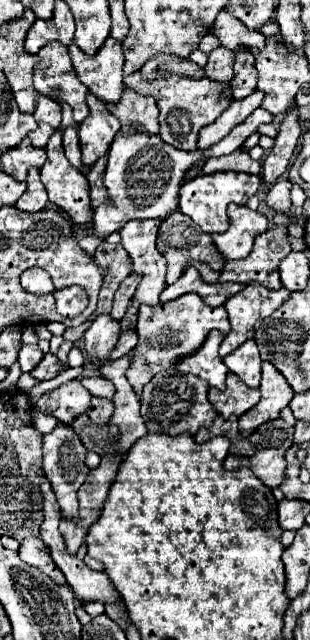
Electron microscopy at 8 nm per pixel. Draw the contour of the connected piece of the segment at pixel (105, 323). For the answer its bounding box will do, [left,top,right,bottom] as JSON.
[84,314,122,370]

